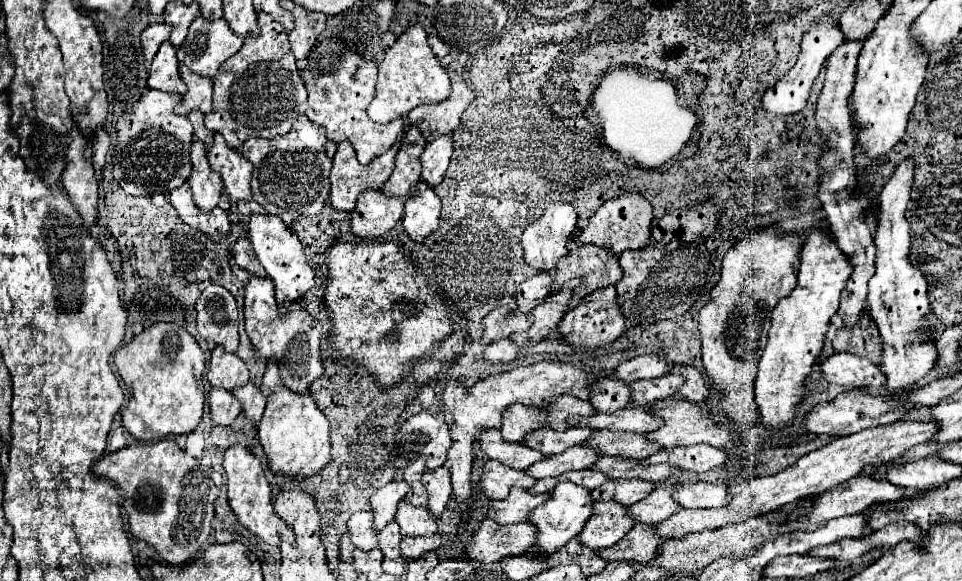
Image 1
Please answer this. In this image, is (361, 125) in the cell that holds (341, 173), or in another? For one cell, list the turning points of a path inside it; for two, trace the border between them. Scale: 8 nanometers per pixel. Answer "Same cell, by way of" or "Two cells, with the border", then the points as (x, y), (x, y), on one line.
Two cells, with the border (338, 144), (345, 141), (350, 142), (356, 151), (357, 159), (363, 165), (368, 165), (378, 158)

